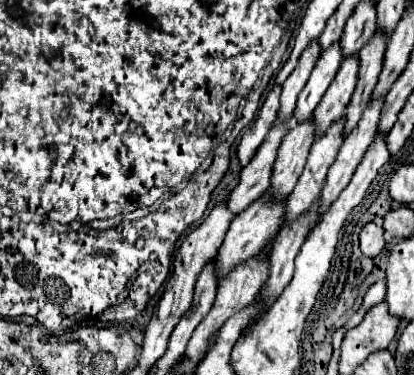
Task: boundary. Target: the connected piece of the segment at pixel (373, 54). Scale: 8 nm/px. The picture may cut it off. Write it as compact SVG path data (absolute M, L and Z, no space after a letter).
M374 35L368 45L364 47L364 51L360 51L358 59L360 59L360 71L358 71L358 83L356 89L352 93L352 99L346 107L346 115L344 115L344 127L342 127L342 139L350 135L352 127L356 127L356 123L360 121L360 115L364 113L364 107L370 101L372 89L378 81L378 75L382 71L382 59L384 59L384 51L386 51L388 39L384 35Z

